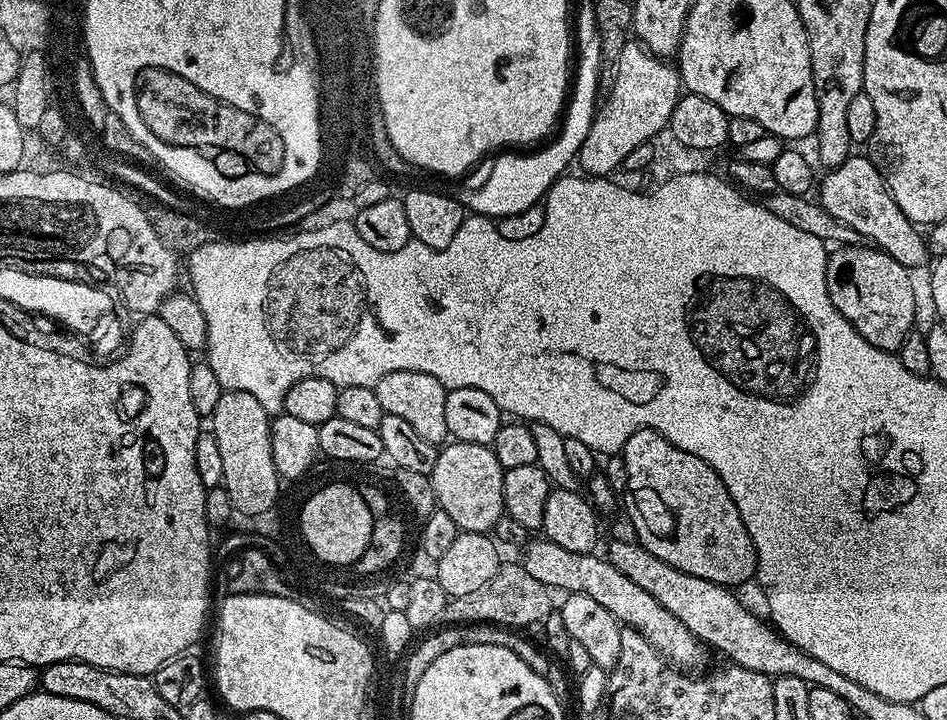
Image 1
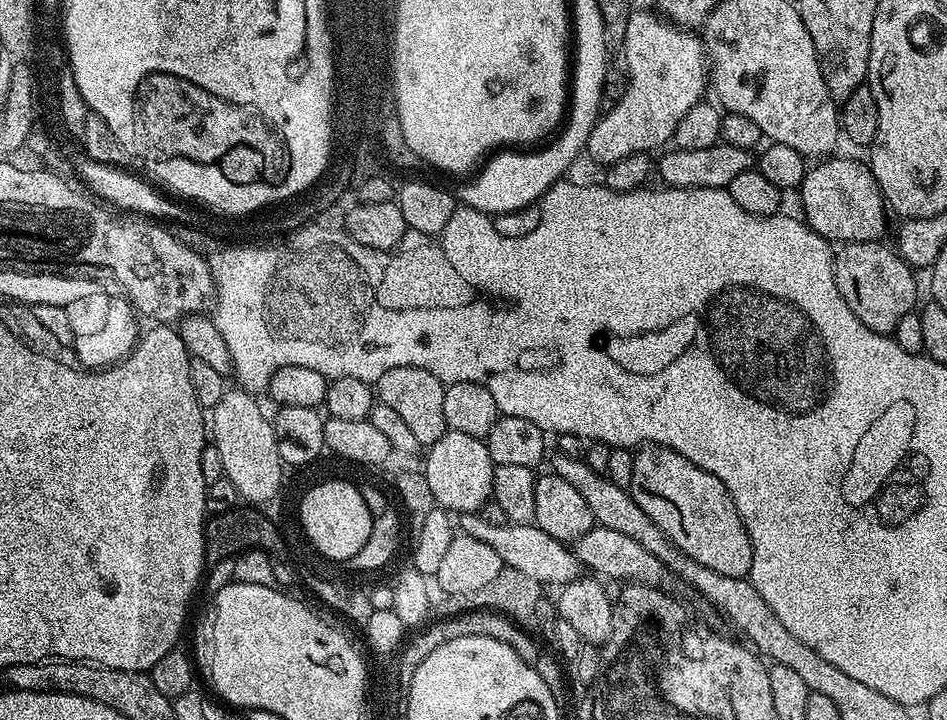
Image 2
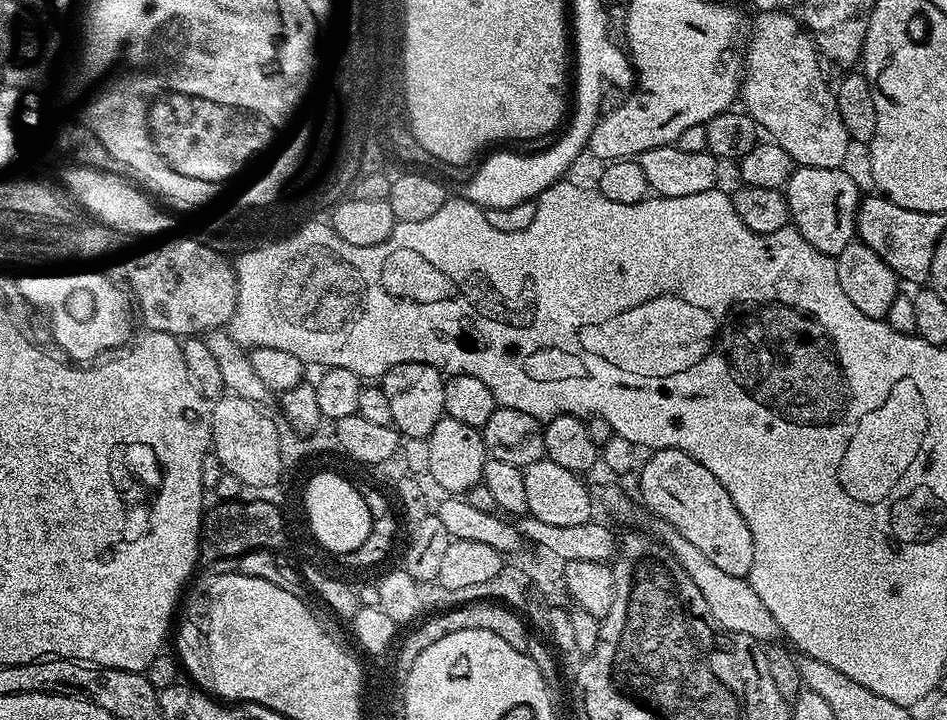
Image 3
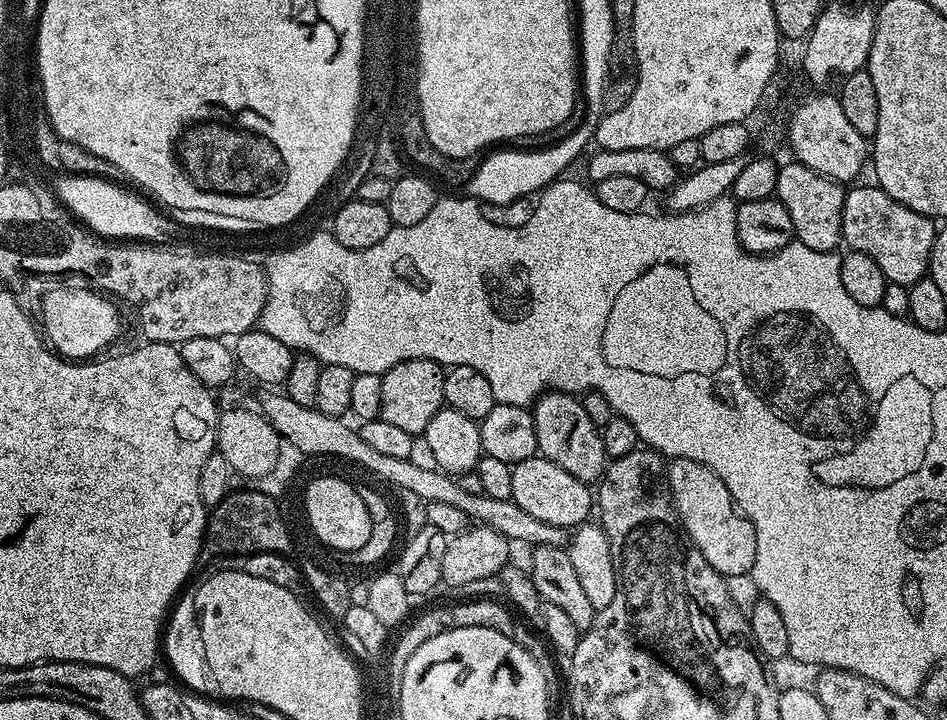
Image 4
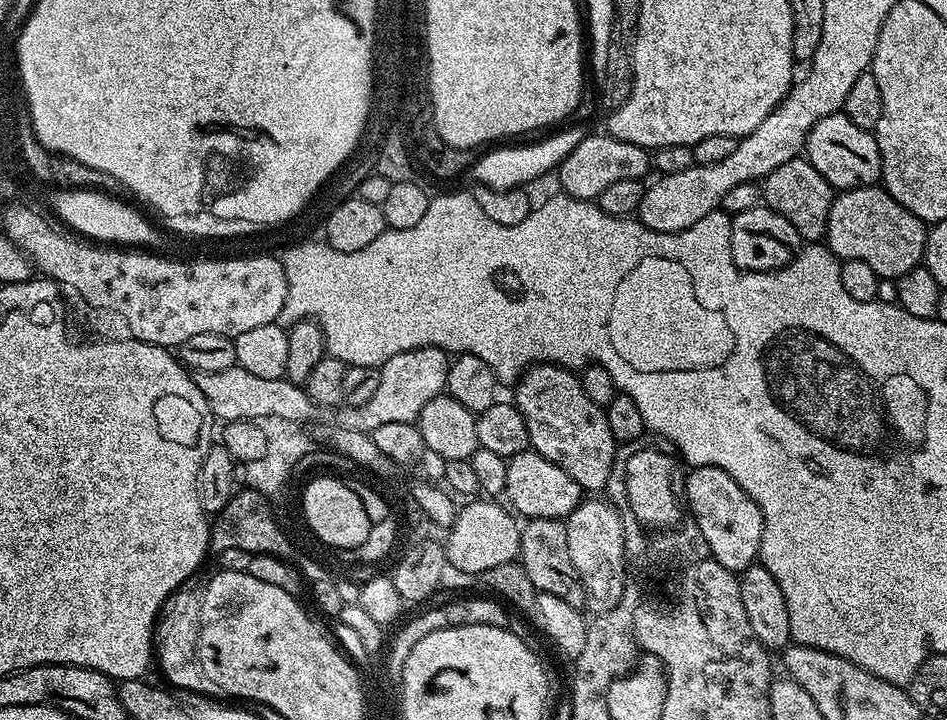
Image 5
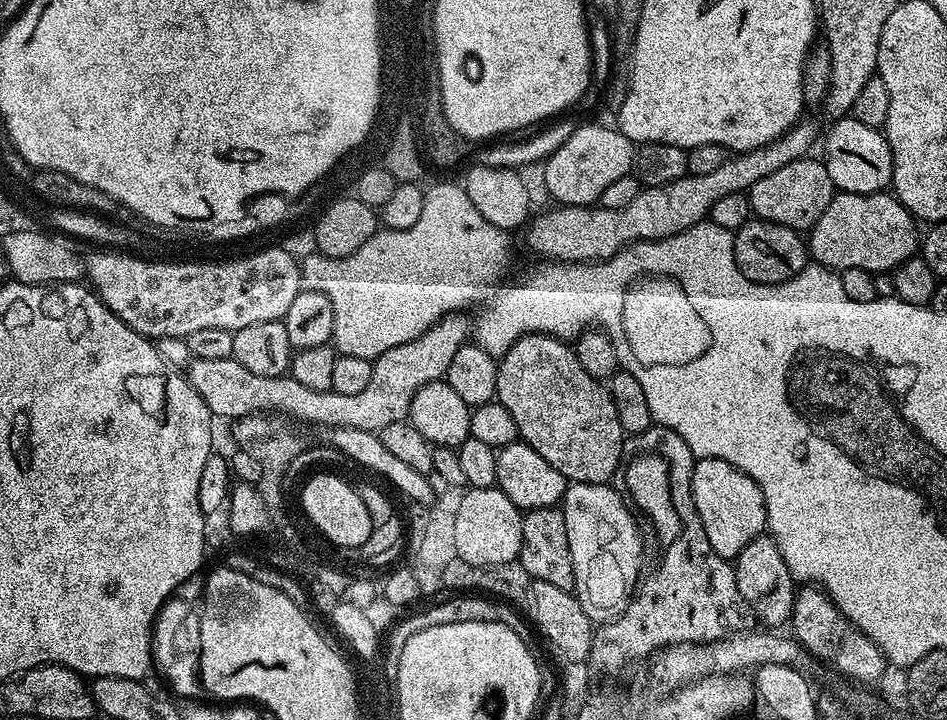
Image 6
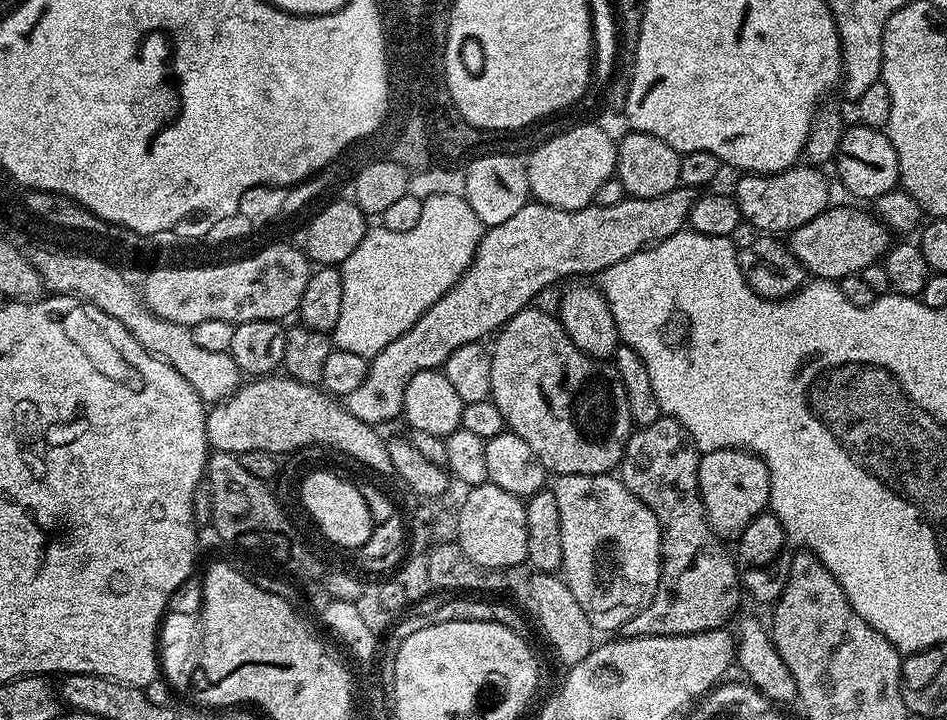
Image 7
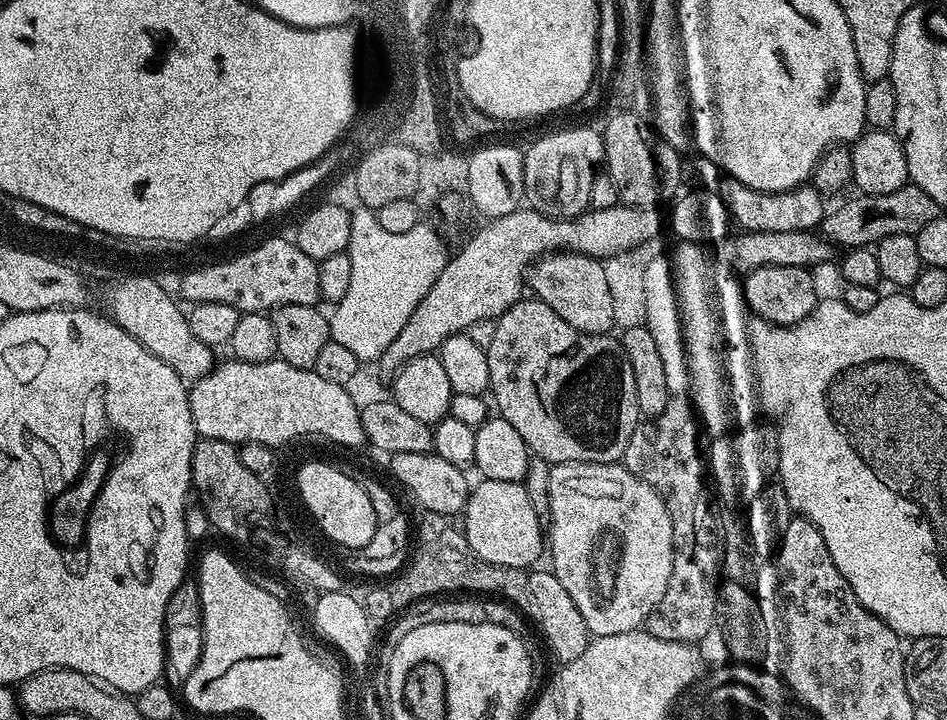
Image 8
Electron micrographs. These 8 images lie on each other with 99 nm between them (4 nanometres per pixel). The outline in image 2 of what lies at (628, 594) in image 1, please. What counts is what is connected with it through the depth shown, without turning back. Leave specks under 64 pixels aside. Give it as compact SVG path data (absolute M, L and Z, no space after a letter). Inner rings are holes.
M465 512L459 517L458 528L463 535L478 538L478 542L486 542L486 546L491 546L498 558L502 558L504 567L527 574L541 586L563 586L580 579L582 575L582 565L578 562L575 551L558 538L550 538L546 530L537 528L535 524L508 523L506 526L490 526L490 522L486 522L486 518L479 514Z

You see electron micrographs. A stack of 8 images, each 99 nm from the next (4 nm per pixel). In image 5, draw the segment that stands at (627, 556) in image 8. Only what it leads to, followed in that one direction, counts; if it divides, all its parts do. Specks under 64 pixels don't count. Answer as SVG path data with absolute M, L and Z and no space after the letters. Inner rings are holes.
M581 499L577 508L566 518L566 542L570 546L570 559L574 561L574 570L578 570L578 578L582 582L587 611L599 614L606 610L614 610L614 606L618 606L618 598L622 598L624 589L624 527L620 521L620 513L607 499Z

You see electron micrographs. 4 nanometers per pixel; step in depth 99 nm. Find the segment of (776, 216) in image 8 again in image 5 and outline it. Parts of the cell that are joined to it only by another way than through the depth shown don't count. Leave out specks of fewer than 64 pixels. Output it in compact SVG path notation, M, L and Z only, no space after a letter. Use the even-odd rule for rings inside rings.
M797 158L778 166L762 181L762 200L765 205L771 206L798 230L801 241L820 242L824 240L826 226L830 218L830 206L834 199L834 189L818 170L806 158Z

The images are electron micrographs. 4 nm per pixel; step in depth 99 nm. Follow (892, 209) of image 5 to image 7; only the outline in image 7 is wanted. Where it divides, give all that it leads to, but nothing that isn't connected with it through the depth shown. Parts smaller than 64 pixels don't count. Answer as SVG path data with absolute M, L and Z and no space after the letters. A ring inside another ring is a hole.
M830 206L822 214L818 214L818 218L810 218L806 226L798 226L794 229L787 237L786 243L792 249L794 258L798 258L798 262L804 267L805 273L822 280L839 282L842 278L858 274L866 266L881 263L893 243L894 236L879 216L871 211L868 212L863 212L860 208Z

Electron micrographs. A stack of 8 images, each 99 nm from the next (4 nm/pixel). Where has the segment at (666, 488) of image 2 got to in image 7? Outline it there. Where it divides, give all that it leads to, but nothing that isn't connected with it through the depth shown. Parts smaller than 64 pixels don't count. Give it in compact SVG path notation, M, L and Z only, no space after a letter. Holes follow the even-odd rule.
M719 448L703 453L698 462L698 486L708 524L721 538L739 538L746 526L769 507L770 470L766 462L739 448Z

